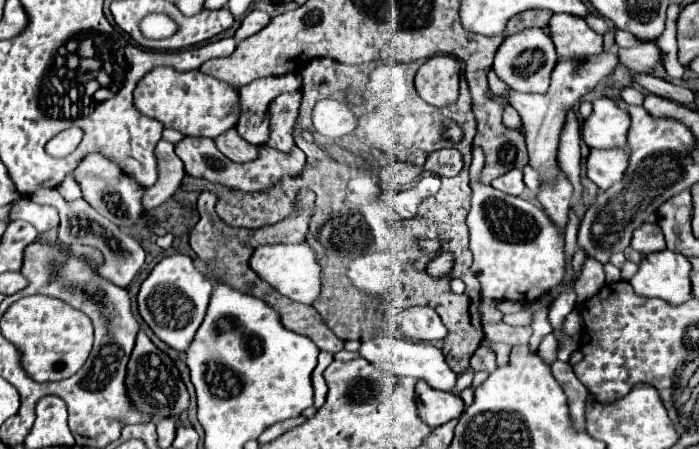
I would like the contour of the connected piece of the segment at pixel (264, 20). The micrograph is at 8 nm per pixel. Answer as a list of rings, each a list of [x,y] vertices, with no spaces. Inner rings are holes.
[[[253,10],[253,12],[249,12],[249,14],[243,18],[241,26],[237,28],[237,32],[235,32],[235,40],[241,42],[241,40],[245,40],[245,38],[257,34],[261,28],[265,28],[265,26],[269,24],[269,20],[271,20],[271,18],[269,18],[267,12],[261,12],[261,10]]]

